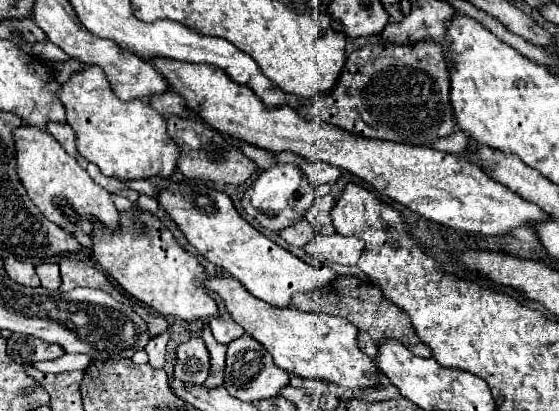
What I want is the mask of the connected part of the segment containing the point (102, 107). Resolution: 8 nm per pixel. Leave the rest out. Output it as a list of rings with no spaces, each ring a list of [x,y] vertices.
[[[84,66],[74,72],[68,82],[60,84],[56,98],[66,108],[66,122],[72,126],[76,134],[76,150],[88,162],[94,162],[104,176],[112,176],[118,180],[134,180],[134,178],[168,178],[178,162],[178,146],[166,132],[166,120],[146,102],[146,100],[120,100],[112,94],[112,88],[98,66]]]

